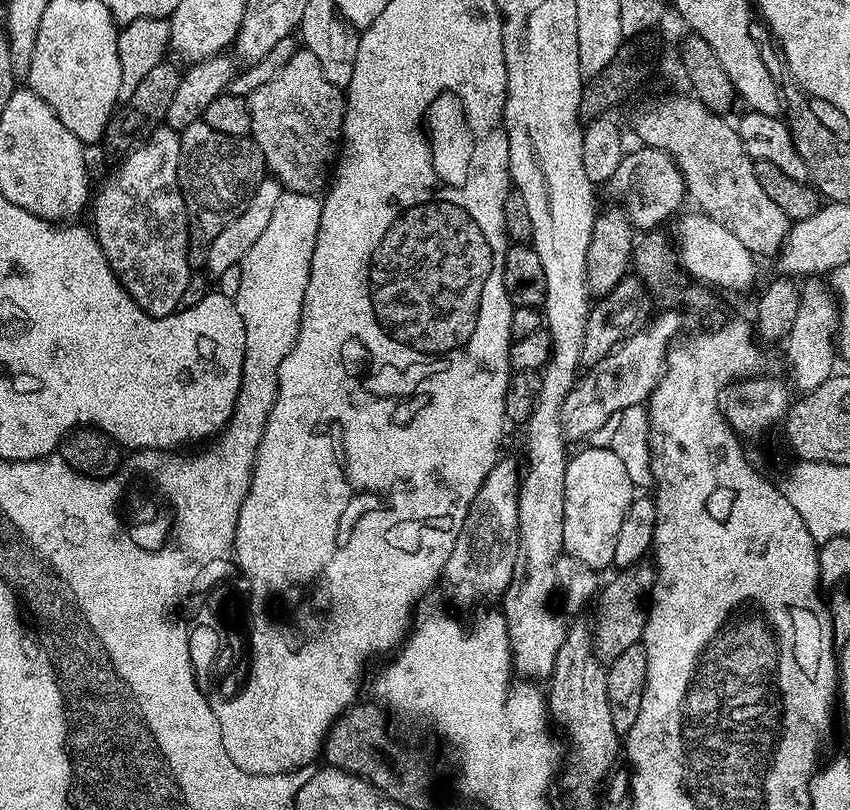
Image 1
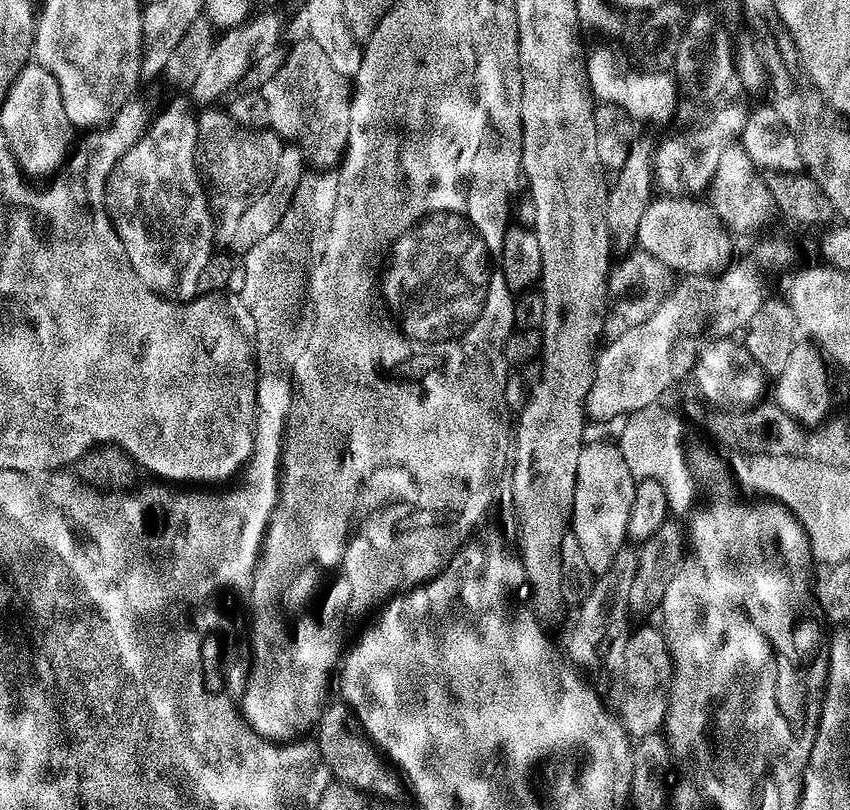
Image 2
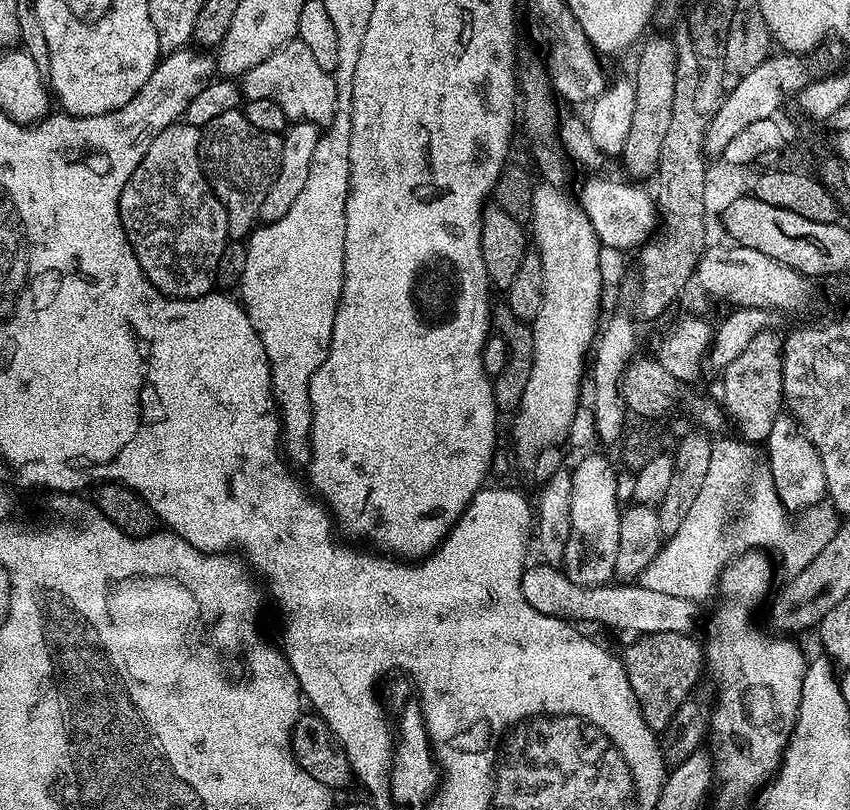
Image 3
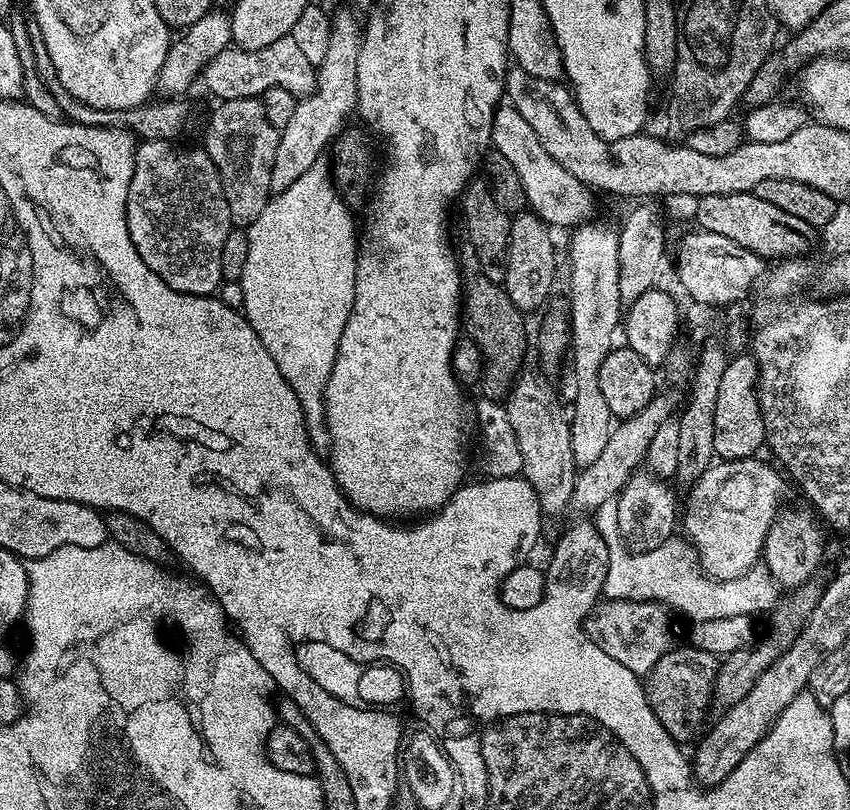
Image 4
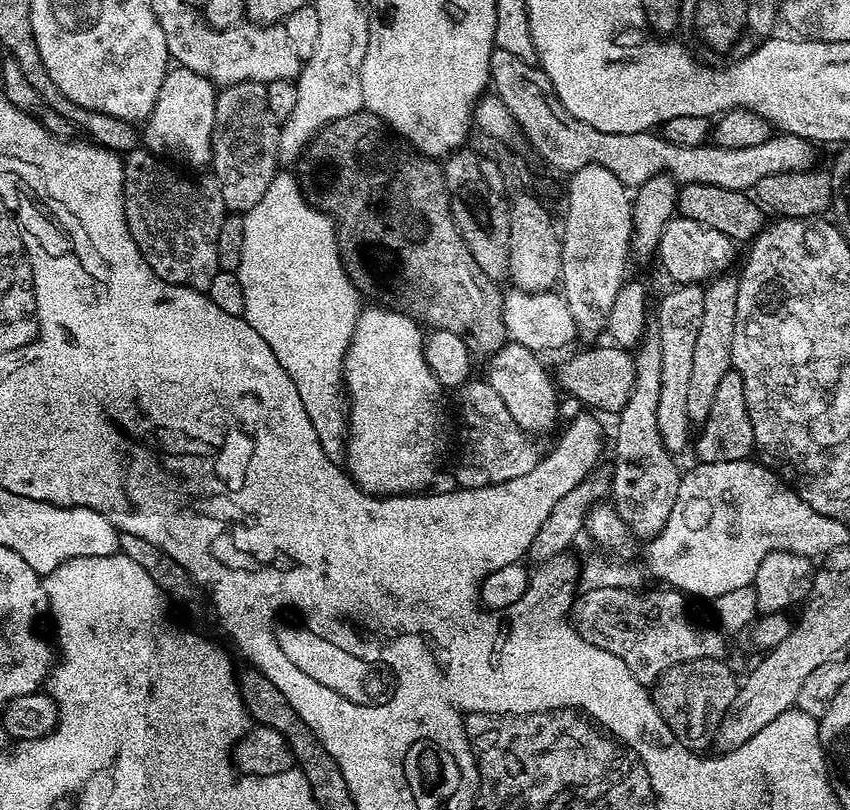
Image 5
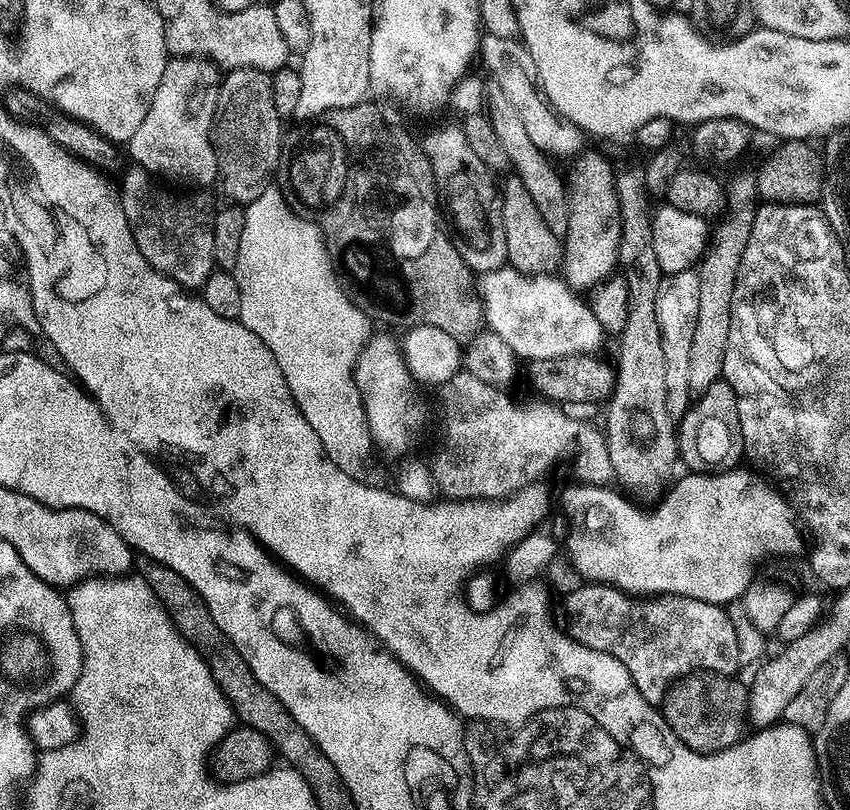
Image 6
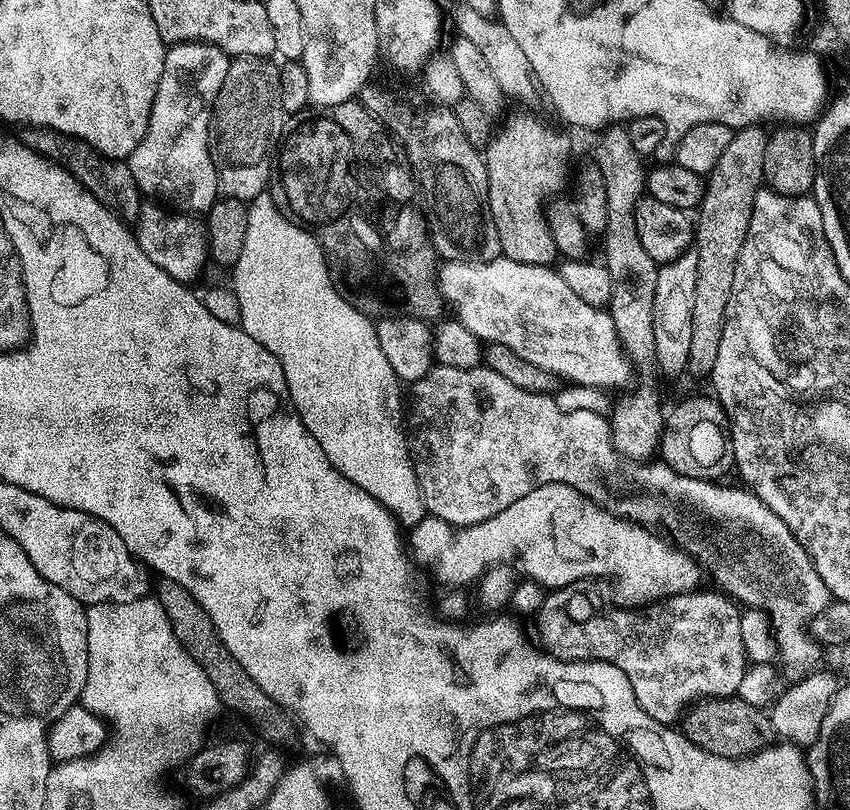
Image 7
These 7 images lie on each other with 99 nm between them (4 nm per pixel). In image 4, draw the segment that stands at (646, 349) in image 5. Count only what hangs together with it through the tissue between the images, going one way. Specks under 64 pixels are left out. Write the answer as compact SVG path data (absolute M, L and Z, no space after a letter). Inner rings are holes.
M637 470L614 500L618 512L618 530L626 547L633 552L654 550L673 538L678 528L678 500L667 479L651 470Z

